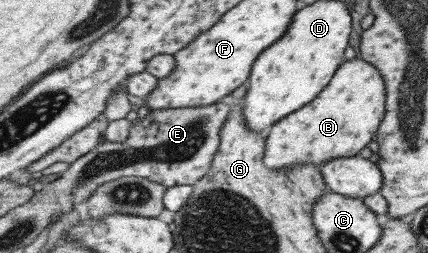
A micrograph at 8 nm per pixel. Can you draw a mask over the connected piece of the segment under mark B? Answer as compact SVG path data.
M361 58L343 59L327 91L294 113L279 119L267 132L266 163L271 168L287 168L309 162L319 166L331 158L358 155L383 119L385 86L377 68Z

